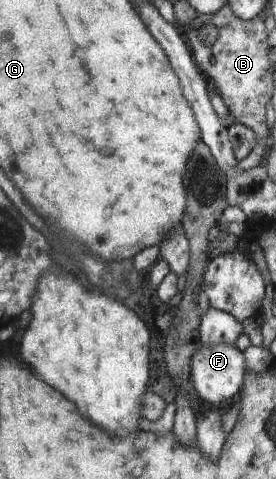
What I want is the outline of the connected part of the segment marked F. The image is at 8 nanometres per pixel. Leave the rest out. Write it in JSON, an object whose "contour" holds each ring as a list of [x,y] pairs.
{"contour":[[[210,307],[203,316],[199,317],[198,336],[201,346],[192,356],[190,380],[200,401],[210,406],[220,406],[240,393],[246,380],[246,360],[243,352],[235,346],[244,328],[241,322],[218,308]]]}

